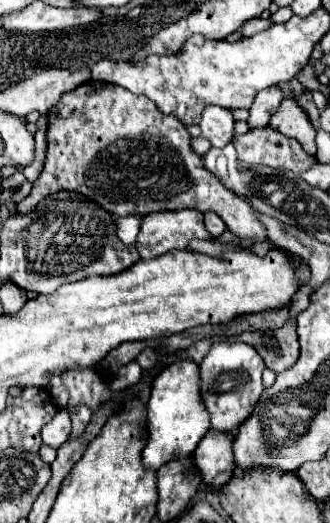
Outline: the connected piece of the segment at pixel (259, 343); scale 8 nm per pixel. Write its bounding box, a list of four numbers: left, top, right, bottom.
[241,321,299,373]

